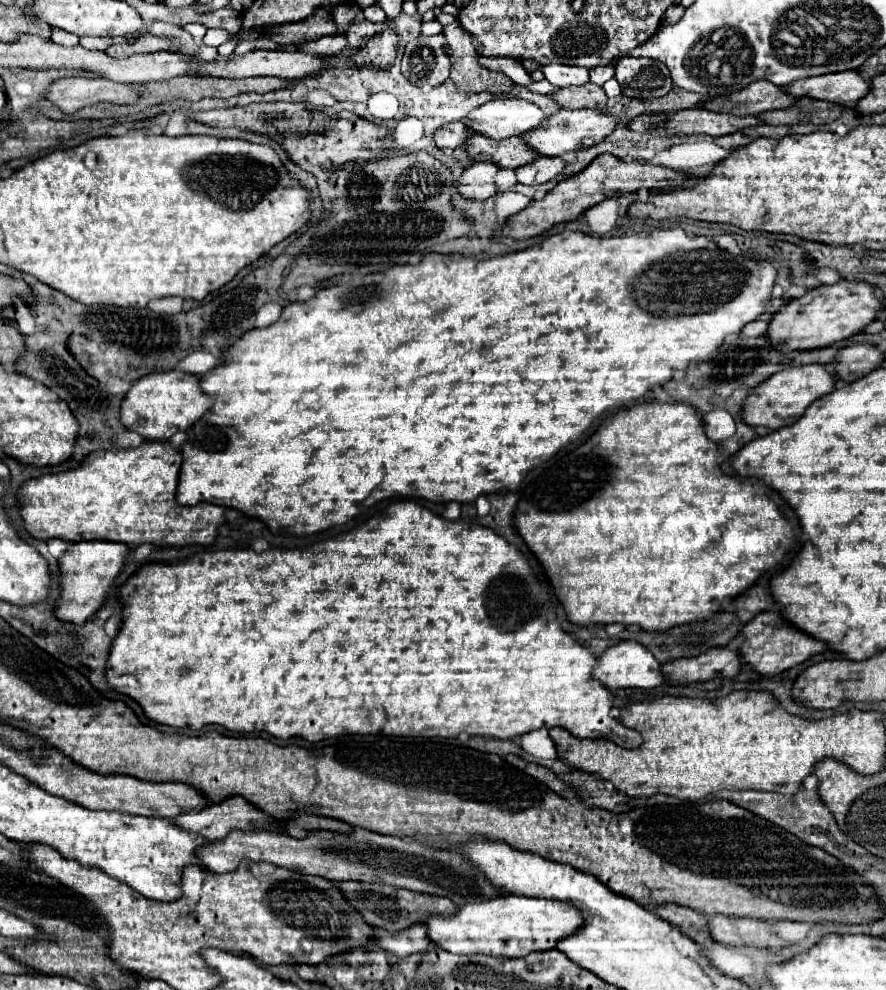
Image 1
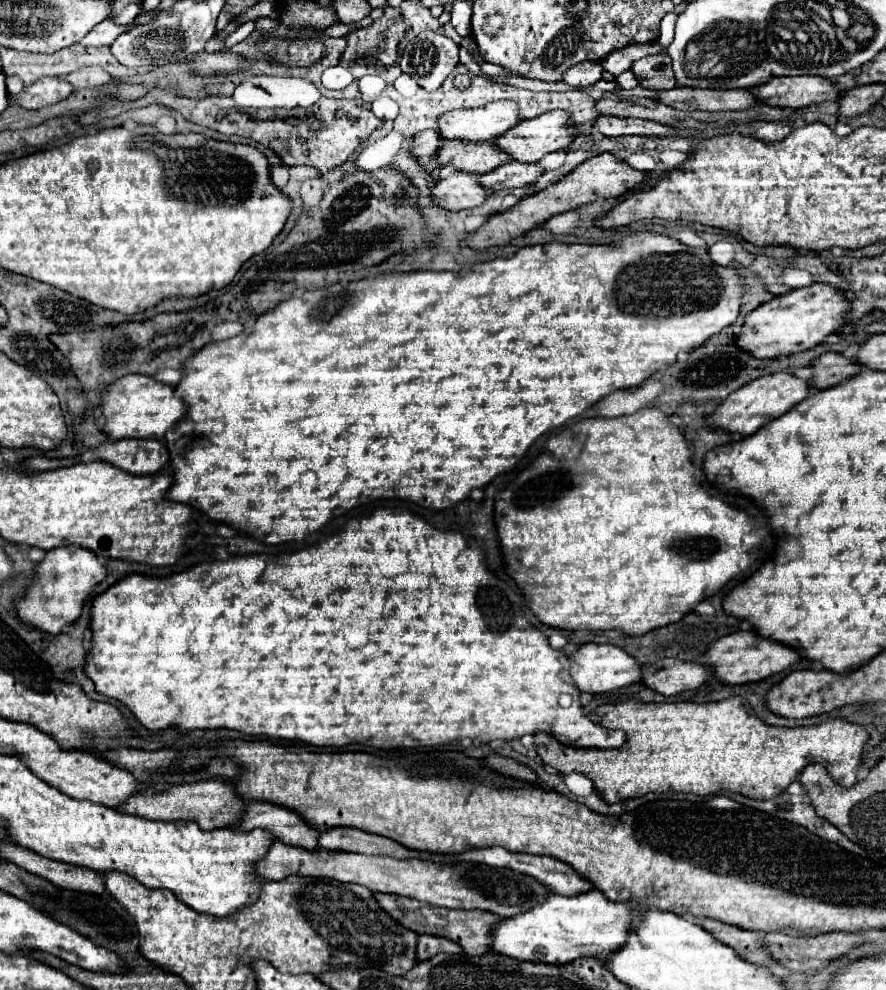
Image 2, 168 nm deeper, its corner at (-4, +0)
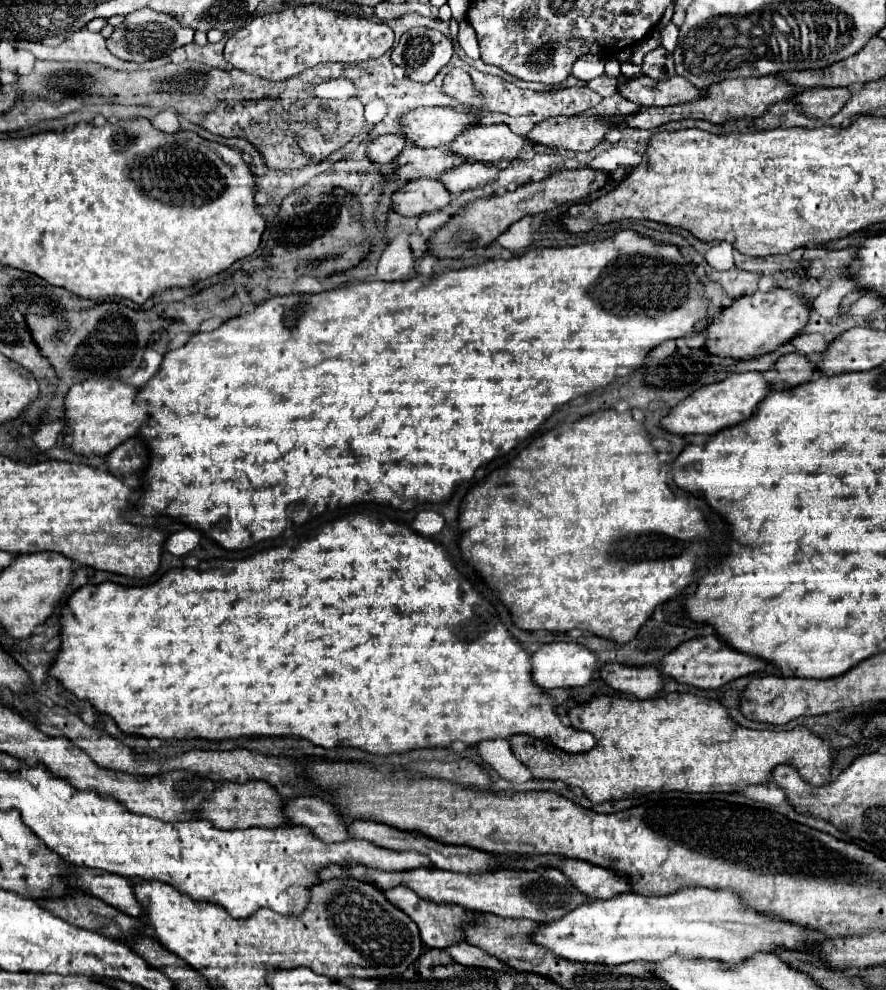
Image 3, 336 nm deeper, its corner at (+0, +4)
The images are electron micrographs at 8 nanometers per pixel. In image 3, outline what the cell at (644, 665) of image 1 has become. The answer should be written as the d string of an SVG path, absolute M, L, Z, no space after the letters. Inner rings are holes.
M552 642L552 644L544 644L532 656L532 678L544 690L578 688L578 686L590 684L596 678L598 666L600 666L600 660L598 660L596 652L592 652L590 648L576 644L576 642Z

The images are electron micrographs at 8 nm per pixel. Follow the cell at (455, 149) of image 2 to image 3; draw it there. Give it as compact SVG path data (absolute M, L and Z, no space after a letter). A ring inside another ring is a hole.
M408 144L394 162L396 162L394 174L398 174L404 180L418 180L436 178L442 172L448 172L450 168L464 164L466 160L450 150L418 148L414 144Z

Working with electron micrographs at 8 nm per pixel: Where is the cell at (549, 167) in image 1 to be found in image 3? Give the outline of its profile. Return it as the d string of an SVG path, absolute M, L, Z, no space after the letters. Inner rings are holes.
M468 162L438 176L438 180L442 180L450 192L464 192L464 190L492 184L498 178L498 174L500 174L500 168L496 166L490 166L484 162Z

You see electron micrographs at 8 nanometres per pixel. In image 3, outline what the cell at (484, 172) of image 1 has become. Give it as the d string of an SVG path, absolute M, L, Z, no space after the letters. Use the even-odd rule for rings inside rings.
M422 178L408 182L400 192L392 196L394 210L402 216L420 216L450 206L456 194L446 192L446 186L436 178Z

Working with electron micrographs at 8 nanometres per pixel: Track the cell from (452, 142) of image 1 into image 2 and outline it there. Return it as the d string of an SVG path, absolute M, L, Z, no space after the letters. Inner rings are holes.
M424 130L414 136L414 142L410 144L410 154L416 158L422 156L434 156L434 152L440 148L442 140L438 140L436 130Z

